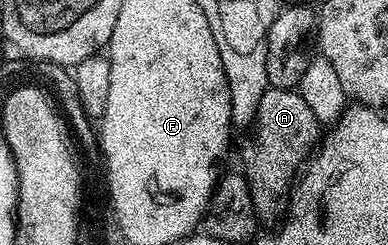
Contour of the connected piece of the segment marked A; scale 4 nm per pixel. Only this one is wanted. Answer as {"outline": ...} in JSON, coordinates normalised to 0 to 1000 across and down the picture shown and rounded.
{"outline":[[[696,355],[668,412],[647,547],[652,555],[621,600],[619,694],[642,743],[647,820],[657,837],[665,898],[675,914],[704,918],[719,886],[732,882],[760,735],[820,596],[832,518],[820,502],[812,461],[802,461],[791,412],[781,412],[773,367]]]}

